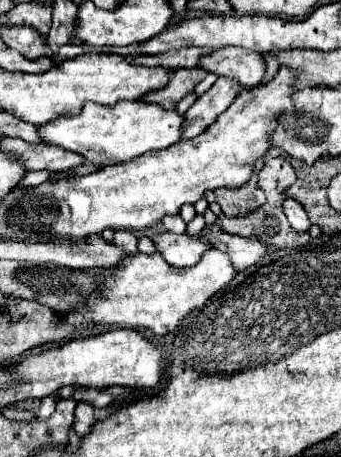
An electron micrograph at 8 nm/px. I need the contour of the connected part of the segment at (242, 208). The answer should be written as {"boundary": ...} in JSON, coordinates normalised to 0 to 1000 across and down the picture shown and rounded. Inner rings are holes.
{"boundary":[[[754,361],[742,387],[718,400],[718,409],[695,418],[630,418],[630,431],[666,475],[713,475],[736,457],[765,453],[777,444],[777,422],[754,405]]]}

